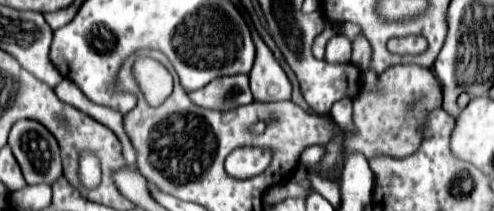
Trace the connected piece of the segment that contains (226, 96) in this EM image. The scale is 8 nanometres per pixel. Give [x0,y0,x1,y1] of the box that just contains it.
[189,74,253,112]

